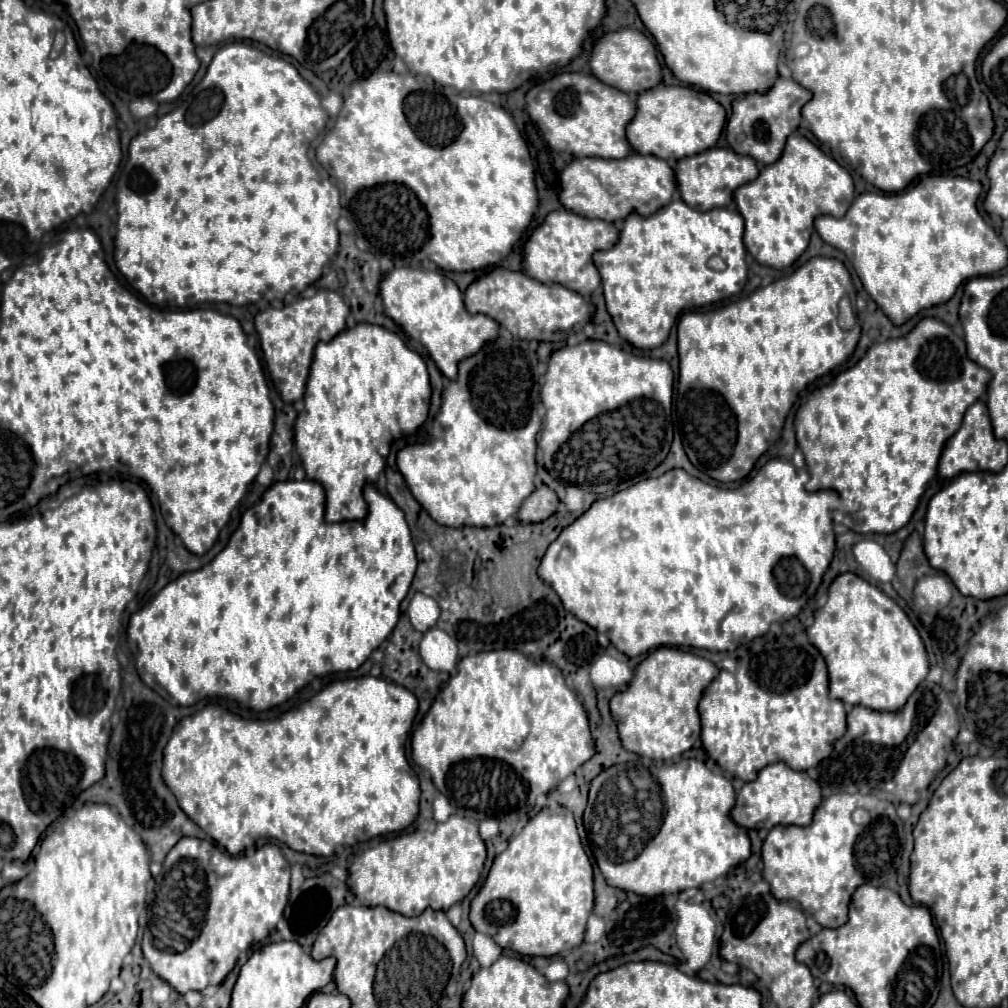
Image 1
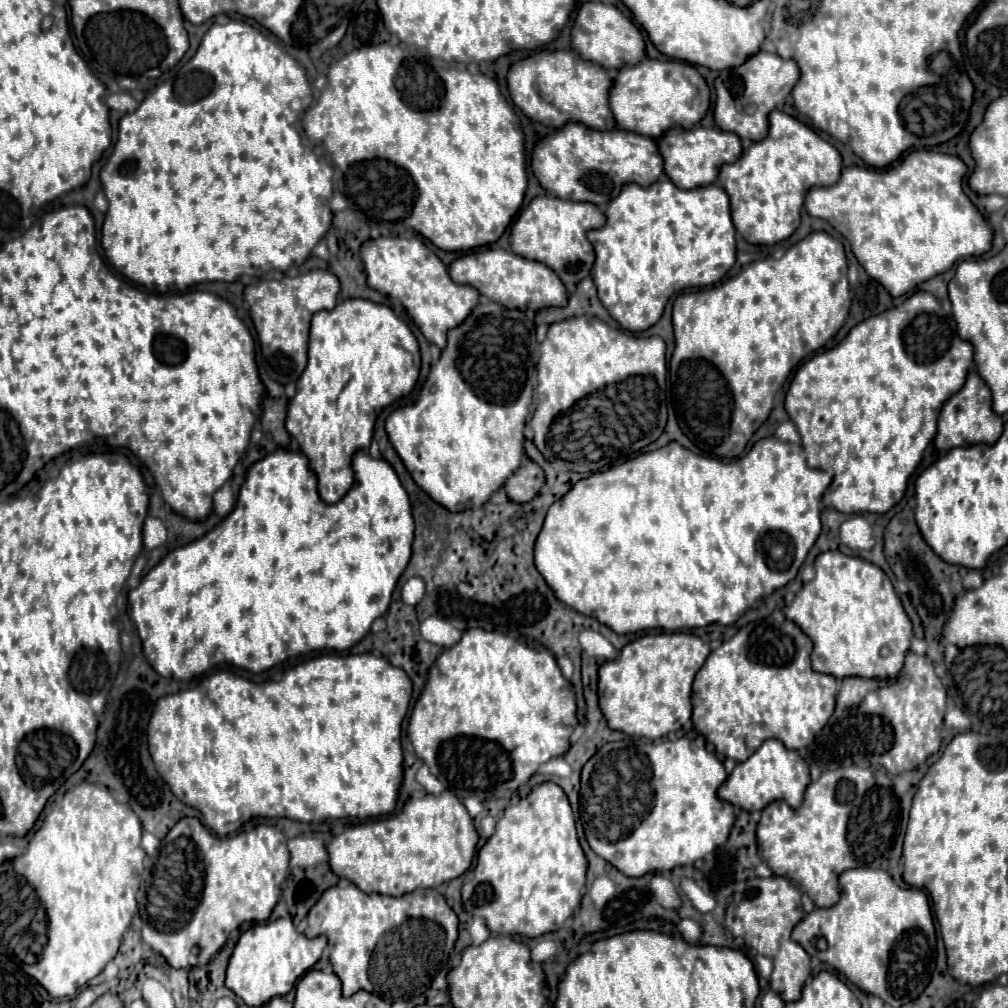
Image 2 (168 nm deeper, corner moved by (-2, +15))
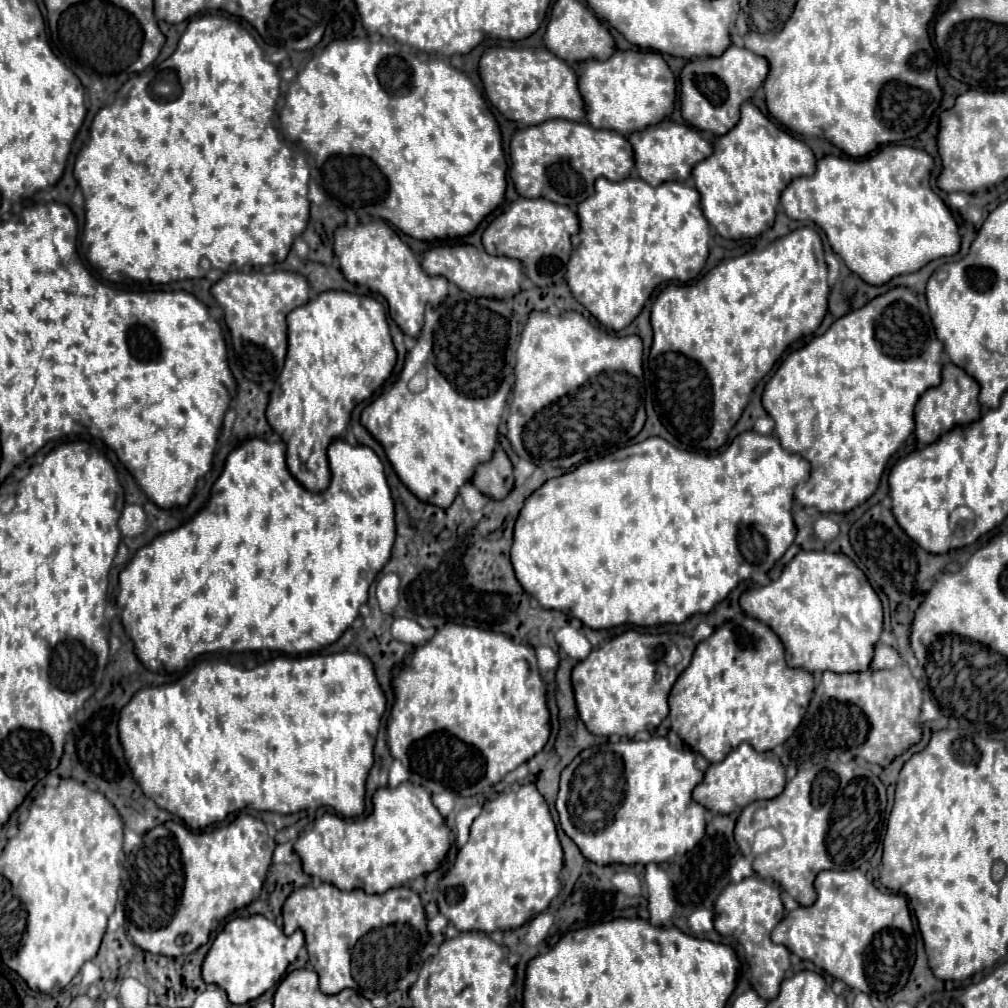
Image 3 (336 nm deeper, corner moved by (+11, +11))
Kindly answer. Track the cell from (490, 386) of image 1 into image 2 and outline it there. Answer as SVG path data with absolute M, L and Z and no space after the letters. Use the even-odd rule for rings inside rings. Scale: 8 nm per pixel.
M482 296L470 316L448 332L448 344L440 352L438 362L430 366L430 374L416 402L398 406L386 418L388 438L414 482L450 512L482 506L520 468L524 458L524 424L534 394L532 380L536 376L536 364L530 358L538 360L532 314L508 310ZM432 384L436 384L434 390L430 390Z

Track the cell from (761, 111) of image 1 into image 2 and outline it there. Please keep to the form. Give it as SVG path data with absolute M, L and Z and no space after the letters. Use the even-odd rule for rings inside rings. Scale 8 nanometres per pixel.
M756 52L748 56L744 64L736 68L726 68L714 80L716 102L714 102L714 122L718 128L740 136L744 142L762 140L768 132L768 112L782 106L786 96L792 92L800 78L800 70L794 60L784 60L778 54Z

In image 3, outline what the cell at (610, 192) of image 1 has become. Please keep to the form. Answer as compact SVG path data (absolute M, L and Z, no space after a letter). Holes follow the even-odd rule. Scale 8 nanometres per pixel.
M547 120L537 126L523 128L511 138L511 178L515 182L517 192L523 198L547 198L573 210L577 210L577 206L595 192L597 178L605 176L609 180L625 180L631 174L633 166L635 166L635 152L625 136L613 130L597 130L587 122Z

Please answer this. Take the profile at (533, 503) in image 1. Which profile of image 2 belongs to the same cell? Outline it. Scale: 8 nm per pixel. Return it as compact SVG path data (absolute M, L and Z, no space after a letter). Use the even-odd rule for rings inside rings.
M524 460L518 472L514 472L514 476L508 476L504 490L512 502L522 504L522 502L530 502L540 492L542 486L544 486L542 468L532 460Z

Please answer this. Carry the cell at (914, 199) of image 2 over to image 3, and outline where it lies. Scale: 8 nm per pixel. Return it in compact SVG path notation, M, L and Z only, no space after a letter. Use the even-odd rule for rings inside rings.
M883 146L873 156L863 160L825 156L817 162L813 176L795 178L781 194L785 214L793 220L813 220L829 238L835 254L839 254L847 268L871 286L887 284L891 278L921 270L931 260L941 256L955 256L961 248L959 226L947 204L931 188L933 158L911 146Z

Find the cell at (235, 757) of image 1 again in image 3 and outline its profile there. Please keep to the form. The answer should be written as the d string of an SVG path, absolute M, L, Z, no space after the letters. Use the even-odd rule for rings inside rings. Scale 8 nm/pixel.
M357 652L311 654L311 656L299 656L299 658L279 656L253 670L231 666L221 660L203 660L173 684L139 690L131 698L131 702L121 710L119 736L121 736L127 764L135 780L139 782L143 794L151 798L159 808L165 808L167 812L179 816L187 826L195 830L203 830L215 822L223 822L229 814L241 812L245 808L261 810L261 812L277 812L277 814L295 814L307 808L331 806L337 814L353 818L365 812L365 782L373 766L375 736L379 732L379 724L381 724L381 716L385 714L385 708L387 708L387 700L377 682L373 664L367 656L361 656Z

